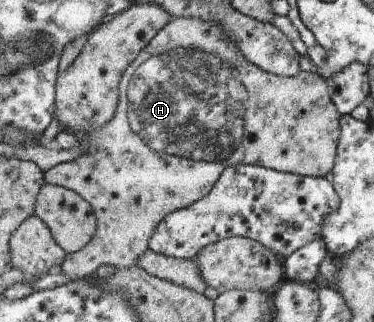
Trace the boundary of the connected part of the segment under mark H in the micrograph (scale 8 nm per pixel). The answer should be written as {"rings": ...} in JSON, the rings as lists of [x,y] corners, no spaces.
{"rings":[[[173,18],[157,37],[149,44],[147,48],[140,54],[140,60],[135,60],[124,71],[121,83],[119,83],[119,102],[117,103],[116,116],[107,122],[105,126],[89,132],[82,138],[81,142],[86,146],[86,152],[79,156],[76,160],[69,163],[62,163],[55,166],[52,170],[45,172],[46,183],[51,185],[61,185],[72,189],[79,193],[85,200],[93,206],[93,210],[97,216],[97,232],[93,239],[83,250],[75,253],[67,253],[65,263],[61,267],[61,272],[67,274],[72,281],[80,279],[88,279],[94,276],[95,270],[99,266],[105,264],[115,267],[116,270],[123,270],[123,268],[133,268],[133,266],[140,266],[147,270],[153,276],[159,276],[163,280],[191,288],[199,294],[205,292],[207,288],[206,283],[201,277],[201,270],[199,264],[194,259],[184,260],[177,259],[163,254],[157,254],[150,248],[150,241],[153,234],[157,232],[159,224],[173,212],[182,210],[196,203],[209,192],[213,191],[217,182],[224,176],[227,168],[245,165],[260,165],[267,169],[280,171],[281,173],[292,173],[300,176],[311,177],[330,177],[333,168],[337,161],[337,146],[341,139],[341,114],[337,110],[335,102],[333,102],[332,93],[330,92],[328,82],[317,73],[302,71],[296,76],[283,77],[267,72],[263,68],[259,68],[257,64],[246,60],[245,56],[239,52],[237,44],[231,42],[225,34],[225,30],[215,24],[215,22],[205,22],[201,18]]]}

